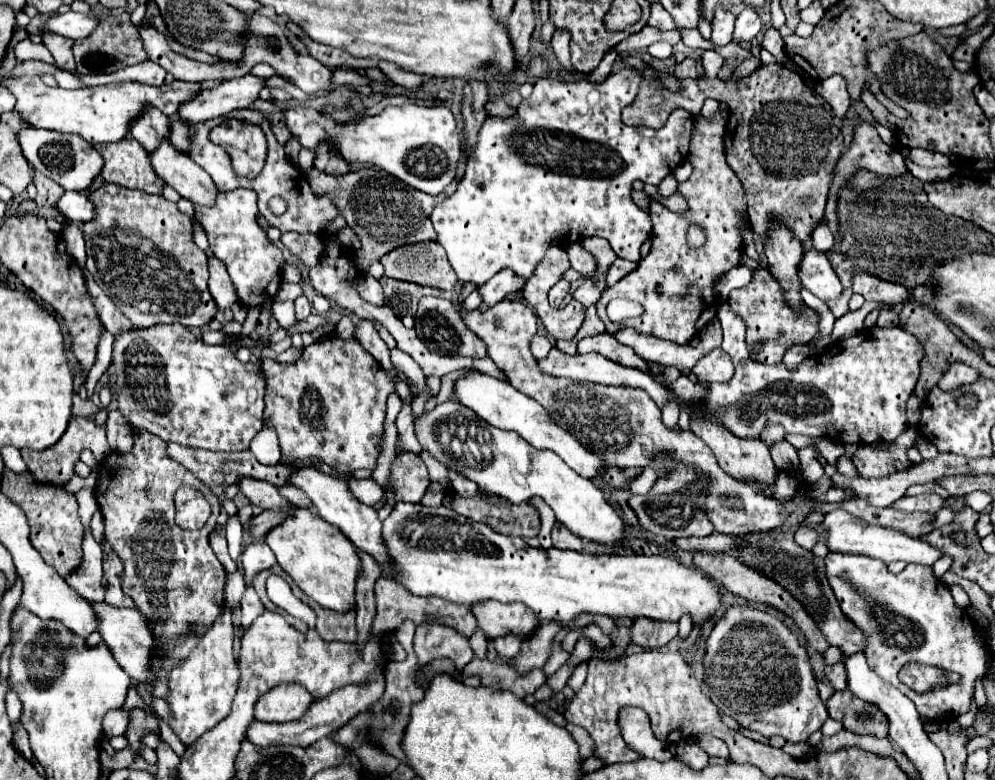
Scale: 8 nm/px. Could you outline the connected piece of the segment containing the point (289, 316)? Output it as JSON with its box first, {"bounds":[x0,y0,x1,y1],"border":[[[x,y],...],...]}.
{"bounds":[273,300,297,328],"border":[[[283,300],[283,302],[273,302],[273,316],[283,328],[291,328],[297,324],[295,316],[295,304],[293,300]]]}

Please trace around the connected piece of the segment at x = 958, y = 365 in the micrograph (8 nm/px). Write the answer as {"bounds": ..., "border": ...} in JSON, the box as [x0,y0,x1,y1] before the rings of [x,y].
{"bounds":[939,362,979,390],"border":[[[953,362],[949,372],[939,380],[941,382],[941,388],[945,390],[953,390],[961,384],[969,384],[969,382],[975,382],[975,378],[979,376],[979,372],[963,362]]]}

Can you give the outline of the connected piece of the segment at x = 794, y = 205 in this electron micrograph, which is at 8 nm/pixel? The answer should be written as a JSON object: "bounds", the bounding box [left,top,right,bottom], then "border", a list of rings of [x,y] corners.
{"bounds":[623,64,843,240],"border":[[[763,64],[739,82],[687,78],[681,80],[681,84],[683,92],[673,94],[651,70],[643,70],[641,92],[633,106],[623,110],[623,122],[657,130],[665,126],[669,112],[679,106],[697,116],[705,99],[723,100],[731,110],[723,138],[727,164],[745,188],[753,232],[765,238],[771,222],[783,222],[785,226],[789,224],[789,230],[797,240],[809,240],[815,224],[823,220],[831,174],[843,150],[843,136],[833,124],[833,118],[803,84],[803,78],[781,64]]]}

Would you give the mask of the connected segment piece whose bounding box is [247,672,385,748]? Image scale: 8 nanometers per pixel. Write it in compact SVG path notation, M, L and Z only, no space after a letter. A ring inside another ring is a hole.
M375 672L369 678L367 686L343 686L341 690L335 690L333 694L329 694L329 698L323 698L321 702L313 702L313 706L309 706L309 710L305 712L305 718L299 718L297 722L287 722L287 724L267 724L267 722L259 722L253 720L249 730L247 730L247 740L255 746L271 746L271 744L293 744L293 746L309 746L313 742L317 742L319 738L327 736L333 730L339 730L343 724L347 724L347 720L351 720L355 714L367 710L373 702L377 702L383 696L385 690L385 678L383 672Z

